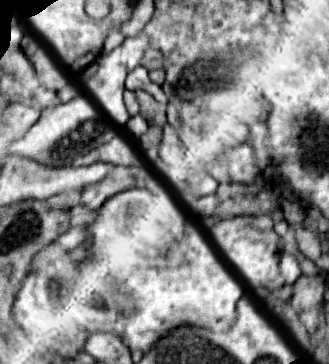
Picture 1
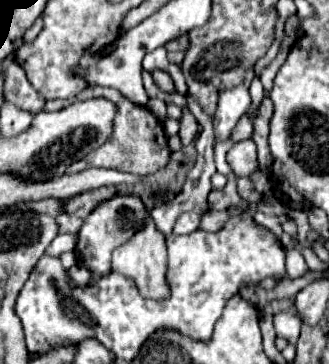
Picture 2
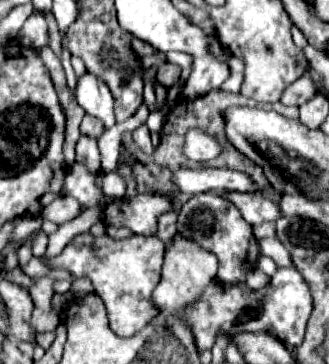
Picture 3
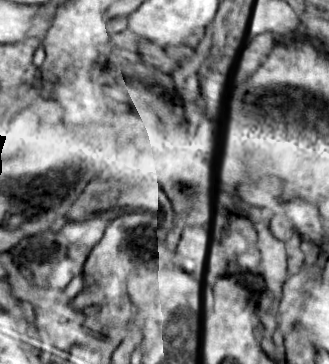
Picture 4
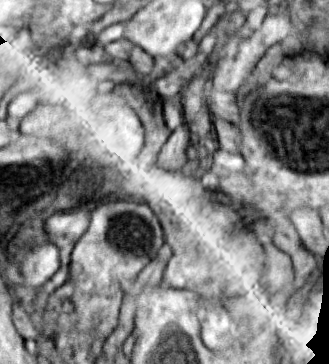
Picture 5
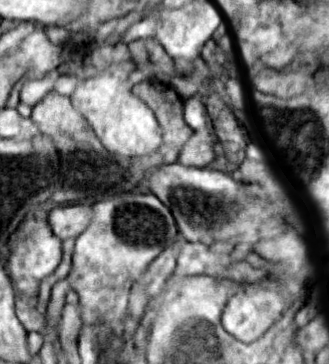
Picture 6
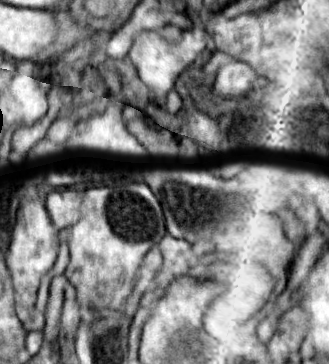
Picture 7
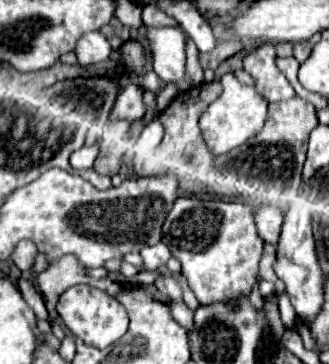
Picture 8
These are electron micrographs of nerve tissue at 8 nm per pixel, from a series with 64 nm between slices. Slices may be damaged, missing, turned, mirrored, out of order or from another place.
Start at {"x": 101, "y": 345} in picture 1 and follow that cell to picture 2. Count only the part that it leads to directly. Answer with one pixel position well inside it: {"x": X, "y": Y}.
{"x": 92, "y": 357}

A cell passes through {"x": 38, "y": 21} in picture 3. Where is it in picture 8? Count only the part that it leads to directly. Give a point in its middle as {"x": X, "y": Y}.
{"x": 91, "y": 48}

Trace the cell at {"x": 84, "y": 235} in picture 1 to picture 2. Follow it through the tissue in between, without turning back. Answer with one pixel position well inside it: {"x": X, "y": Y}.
{"x": 63, "y": 243}

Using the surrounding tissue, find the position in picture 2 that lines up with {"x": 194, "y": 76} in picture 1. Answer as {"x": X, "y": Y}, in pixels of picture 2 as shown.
{"x": 213, "y": 56}

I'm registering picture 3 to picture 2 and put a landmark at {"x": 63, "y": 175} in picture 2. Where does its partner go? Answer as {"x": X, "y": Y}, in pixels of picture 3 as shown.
{"x": 265, "y": 175}

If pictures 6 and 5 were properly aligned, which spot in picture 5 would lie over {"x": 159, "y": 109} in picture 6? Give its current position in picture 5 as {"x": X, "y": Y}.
{"x": 142, "y": 109}

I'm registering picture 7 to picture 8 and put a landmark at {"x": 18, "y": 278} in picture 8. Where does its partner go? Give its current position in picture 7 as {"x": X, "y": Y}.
{"x": 314, "y": 246}

